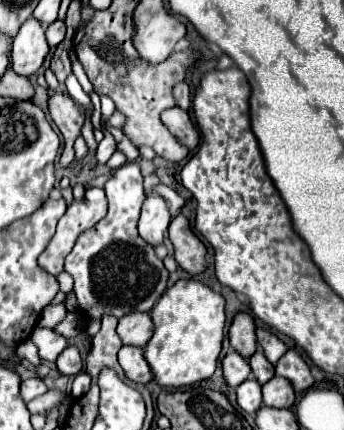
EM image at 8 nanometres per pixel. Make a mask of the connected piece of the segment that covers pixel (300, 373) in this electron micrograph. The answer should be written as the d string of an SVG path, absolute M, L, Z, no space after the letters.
M288 350L276 364L276 376L288 378L296 392L304 392L306 388L314 386L314 378L310 374L308 364L296 350Z

